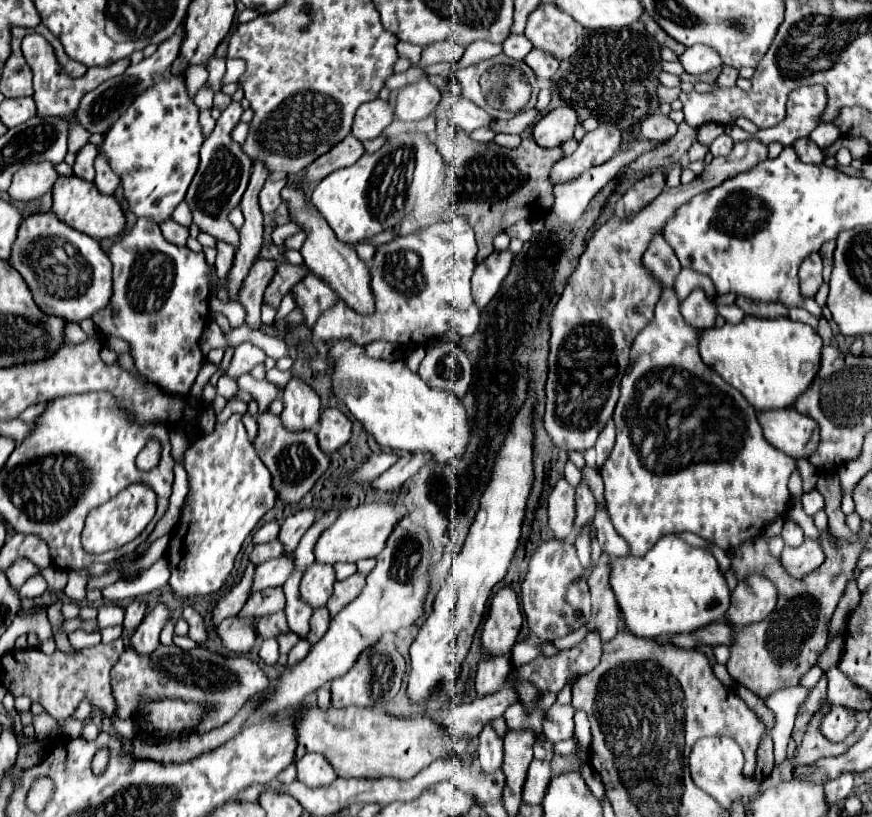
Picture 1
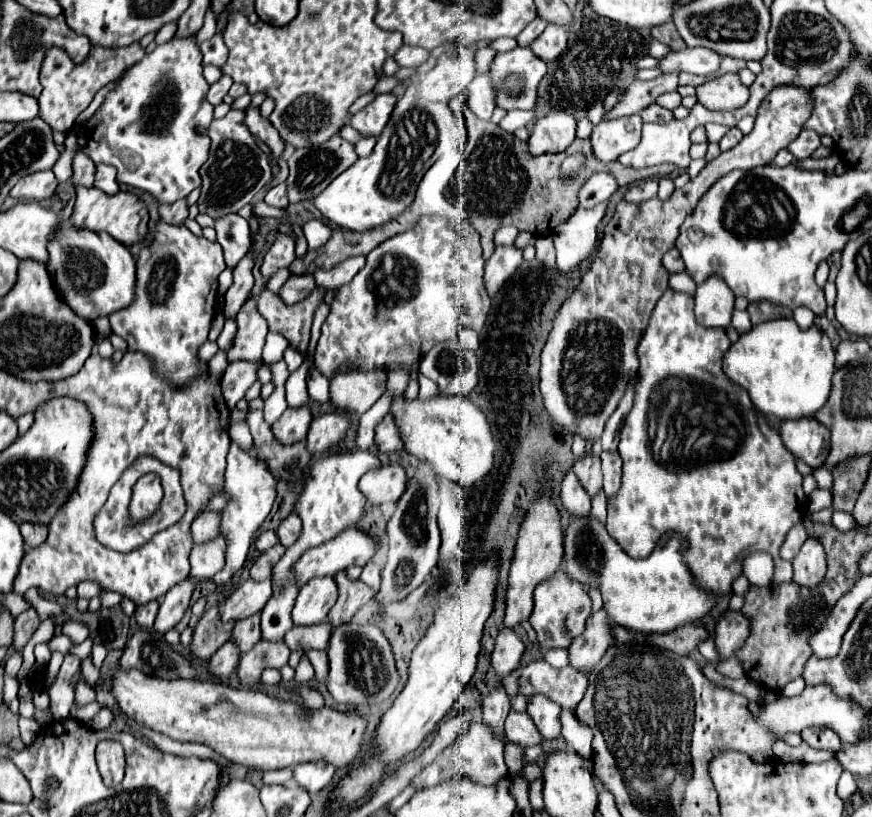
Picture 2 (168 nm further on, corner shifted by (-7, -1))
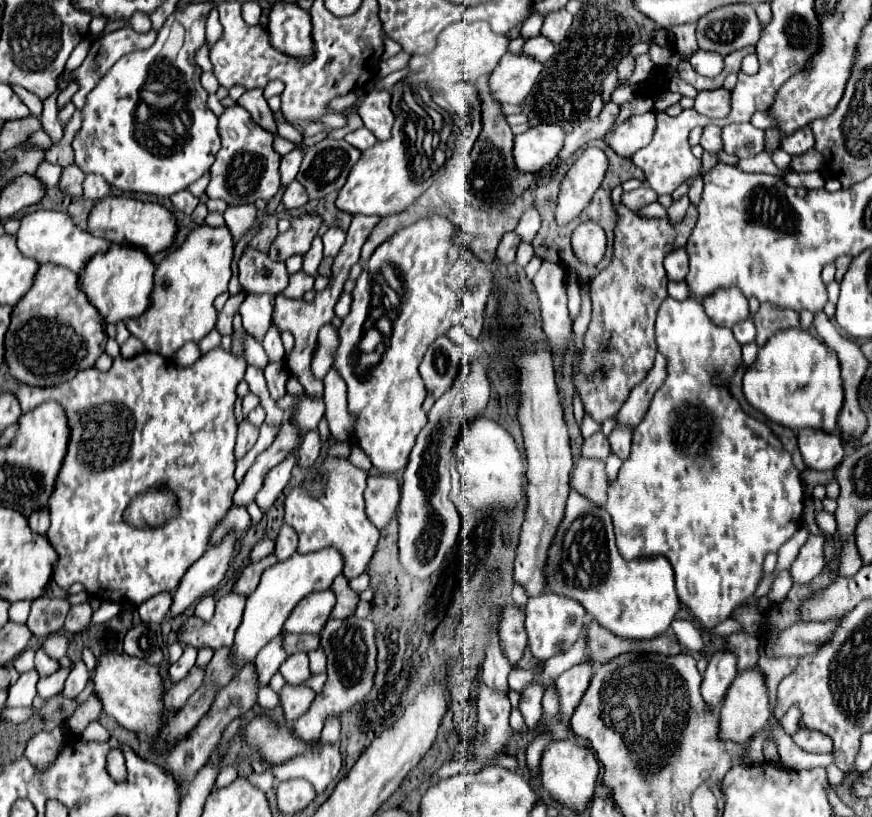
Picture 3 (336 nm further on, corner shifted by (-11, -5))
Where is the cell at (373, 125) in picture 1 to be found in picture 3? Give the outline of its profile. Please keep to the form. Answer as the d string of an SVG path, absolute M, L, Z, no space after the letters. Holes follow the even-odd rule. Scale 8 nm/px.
M387 90L371 92L363 96L359 106L359 116L363 120L363 126L375 134L377 140L389 140L391 138L391 126L393 126L393 112L389 108L391 94Z

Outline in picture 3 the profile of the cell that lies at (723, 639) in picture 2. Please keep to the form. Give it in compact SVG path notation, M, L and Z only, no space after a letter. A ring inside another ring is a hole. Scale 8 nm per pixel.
M729 648L717 650L709 660L709 666L703 674L703 684L701 684L701 694L709 708L715 708L715 710L721 708L725 692L733 682L735 674L737 674L737 656Z

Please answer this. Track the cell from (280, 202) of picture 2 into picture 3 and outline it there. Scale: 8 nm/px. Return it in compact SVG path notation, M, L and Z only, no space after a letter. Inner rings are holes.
M293 180L293 182L287 186L281 202L283 202L283 206L285 206L287 210L299 208L299 206L307 204L307 192L305 192L305 188L303 188L297 180Z

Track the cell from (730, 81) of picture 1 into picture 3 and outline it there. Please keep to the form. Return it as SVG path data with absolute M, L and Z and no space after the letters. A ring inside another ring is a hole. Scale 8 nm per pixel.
M725 88L699 92L695 96L695 110L707 118L725 118L731 112L731 92Z

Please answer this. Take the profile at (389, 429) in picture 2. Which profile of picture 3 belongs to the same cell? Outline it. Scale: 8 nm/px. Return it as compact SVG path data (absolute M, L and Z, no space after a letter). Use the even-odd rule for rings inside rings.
M429 216L385 240L365 262L351 294L351 312L337 328L339 346L333 352L333 368L343 376L349 388L349 410L357 414L355 440L383 474L393 474L407 466L415 438L427 424L427 412L423 410L427 390L417 370L427 348L455 324L463 324L473 338L481 334L485 324L493 274L471 248L455 242L455 232L455 224L445 216Z

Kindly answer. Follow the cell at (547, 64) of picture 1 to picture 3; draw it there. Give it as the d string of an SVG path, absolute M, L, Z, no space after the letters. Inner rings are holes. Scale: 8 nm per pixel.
M567 10L555 12L555 16L547 16L547 20L543 22L541 32L543 32L545 38L549 38L557 46L557 44L563 42L565 34L567 34L567 30L571 26L571 22L573 22L573 16Z

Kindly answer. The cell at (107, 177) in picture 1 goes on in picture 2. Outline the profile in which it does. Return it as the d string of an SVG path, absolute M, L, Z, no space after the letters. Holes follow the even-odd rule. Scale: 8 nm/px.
M97 164L95 166L95 186L103 190L105 194L117 194L119 184L115 180L115 168L111 168L109 164Z

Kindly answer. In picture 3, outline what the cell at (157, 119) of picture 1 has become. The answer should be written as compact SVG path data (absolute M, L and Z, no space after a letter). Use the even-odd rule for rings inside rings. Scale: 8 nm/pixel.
M193 2L193 4L185 6L183 10L171 14L171 16L167 18L165 26L161 28L161 32L157 34L157 40L155 40L155 44L153 44L151 48L123 56L123 60L119 60L119 62L111 68L111 72L107 72L107 76L93 88L91 96L87 98L87 108L83 108L83 112L81 112L81 114L83 114L81 132L79 132L77 138L73 140L75 164L77 164L85 174L101 174L111 186L115 186L115 188L119 188L119 190L125 190L125 192L143 192L143 194L153 194L153 196L169 198L169 196L173 196L173 194L185 190L185 188L187 188L189 184L193 184L195 180L199 180L205 172L209 172L209 168L211 168L211 164L213 164L213 160L215 160L215 156L217 156L217 152L219 152L219 148L221 148L221 138L219 138L219 134L217 134L217 116L215 116L215 114L209 110L209 106L207 106L207 96L209 96L209 94L207 94L207 90L201 86L201 80L199 80L199 78L201 78L201 68L195 64L195 56L197 56L197 52L201 50L201 46L205 44L205 22L207 22L207 16L201 18L201 10L207 10L207 8L201 8L201 2ZM173 22L179 22L179 24L185 28L185 44L183 44L183 48L179 50L177 58L171 62L171 60L165 60L165 58L161 56L161 48L163 48L163 44L165 44L165 40L167 40L167 36L169 36L169 30L171 30L171 24L173 24ZM143 102L149 106L149 114L151 114L145 122L143 122L143 116L141 116L141 118L137 116L137 108L139 108L139 104L143 104ZM171 114L175 114L177 118L173 120Z

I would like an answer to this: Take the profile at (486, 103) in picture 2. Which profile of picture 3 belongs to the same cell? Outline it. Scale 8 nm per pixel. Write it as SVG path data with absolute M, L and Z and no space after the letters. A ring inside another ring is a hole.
M505 54L489 76L491 96L499 104L521 104L535 84L543 64L521 54Z

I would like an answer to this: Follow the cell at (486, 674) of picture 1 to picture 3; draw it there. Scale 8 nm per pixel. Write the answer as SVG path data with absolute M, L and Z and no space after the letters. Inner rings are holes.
M513 604L505 608L503 618L499 622L499 644L511 666L517 666L527 648L527 632L525 632L525 614L517 610Z

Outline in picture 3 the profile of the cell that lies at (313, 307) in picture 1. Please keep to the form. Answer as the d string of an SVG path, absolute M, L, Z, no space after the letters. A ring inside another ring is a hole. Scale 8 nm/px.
M247 248L239 260L239 282L247 292L277 296L287 288L289 274L283 262L273 262L267 254Z

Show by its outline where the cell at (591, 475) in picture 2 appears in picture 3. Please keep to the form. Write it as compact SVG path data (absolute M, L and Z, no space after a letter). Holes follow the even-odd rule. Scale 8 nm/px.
M597 432L595 436L591 436L591 438L587 438L583 442L583 456L587 456L587 458L605 462L607 456L609 456L609 452L611 450L607 448L607 438L601 432Z

